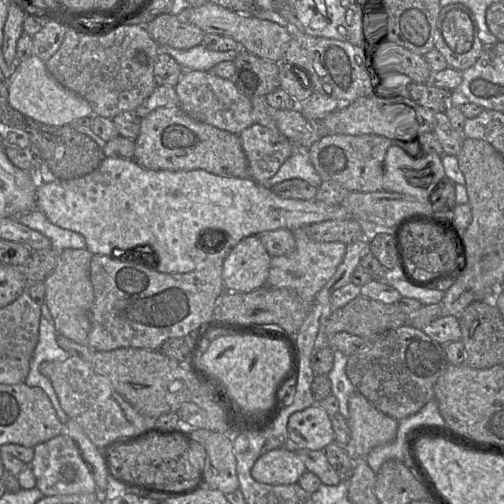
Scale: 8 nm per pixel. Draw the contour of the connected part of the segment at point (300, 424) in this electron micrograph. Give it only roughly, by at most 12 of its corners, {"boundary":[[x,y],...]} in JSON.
{"boundary":[[317,404],[294,412],[291,445],[323,450],[335,441],[327,412]]}

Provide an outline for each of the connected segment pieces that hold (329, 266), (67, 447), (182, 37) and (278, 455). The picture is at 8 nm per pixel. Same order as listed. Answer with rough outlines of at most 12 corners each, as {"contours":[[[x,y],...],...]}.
{"contours":[[[293,233],[295,250],[271,257],[266,286],[313,303],[347,245]],[[75,441],[36,445],[30,464],[45,496],[95,493]],[[173,13],[157,16],[146,30],[159,46],[200,45],[202,29]],[[287,448],[262,454],[251,475],[260,483],[288,485],[307,471]]]}

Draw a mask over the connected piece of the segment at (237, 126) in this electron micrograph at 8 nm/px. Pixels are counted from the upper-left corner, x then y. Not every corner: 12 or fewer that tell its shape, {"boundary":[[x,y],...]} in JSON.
{"boundary":[[184,70],[174,88],[197,121],[237,135],[255,124],[232,80]]}

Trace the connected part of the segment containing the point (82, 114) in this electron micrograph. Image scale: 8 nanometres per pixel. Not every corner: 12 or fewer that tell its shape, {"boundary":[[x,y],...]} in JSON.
{"boundary":[[34,54],[8,81],[8,101],[51,126],[93,115]]}

